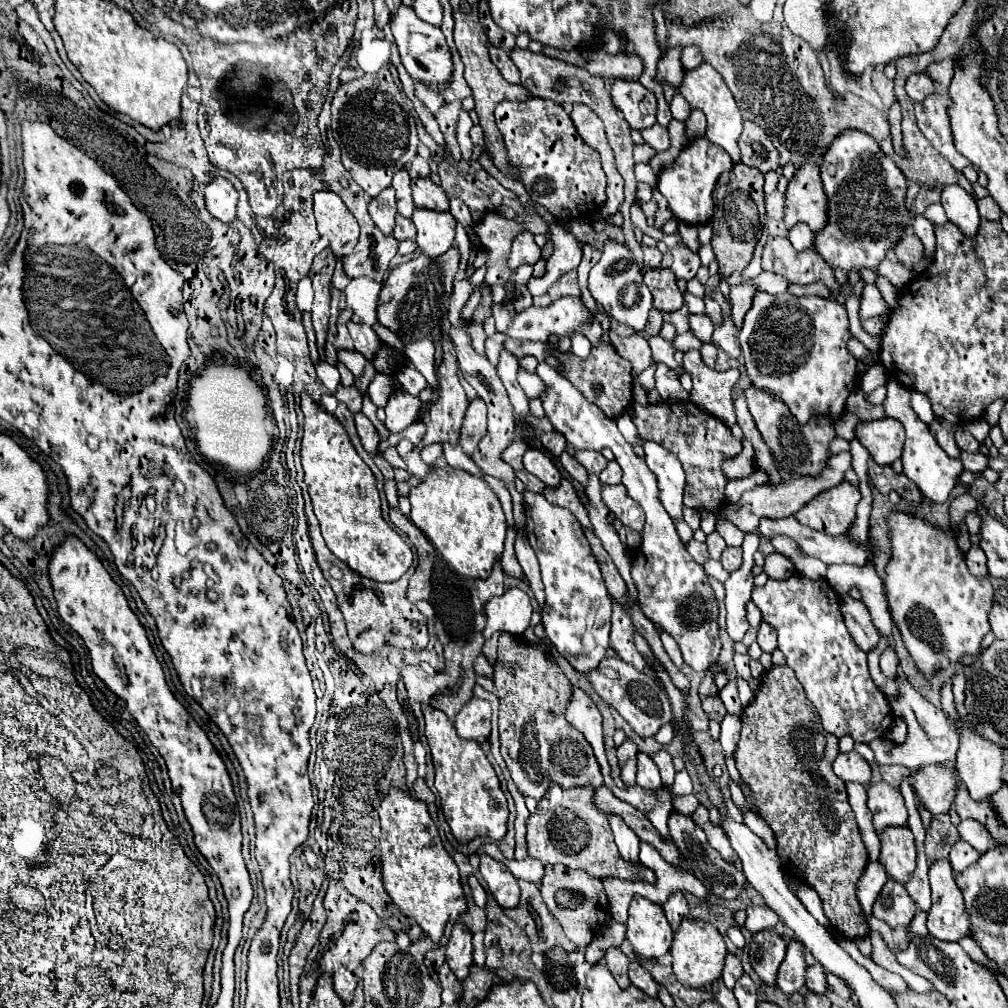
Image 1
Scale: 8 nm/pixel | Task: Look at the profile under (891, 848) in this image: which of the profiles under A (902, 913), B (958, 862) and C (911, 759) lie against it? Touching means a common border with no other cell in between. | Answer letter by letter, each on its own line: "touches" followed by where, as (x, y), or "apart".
A: touches (896, 880)
B: apart
C: apart

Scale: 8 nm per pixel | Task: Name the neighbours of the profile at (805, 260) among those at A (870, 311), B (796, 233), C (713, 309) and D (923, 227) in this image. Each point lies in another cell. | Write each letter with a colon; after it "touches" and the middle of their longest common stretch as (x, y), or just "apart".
A: apart
B: touches (796, 248)
C: apart
D: apart

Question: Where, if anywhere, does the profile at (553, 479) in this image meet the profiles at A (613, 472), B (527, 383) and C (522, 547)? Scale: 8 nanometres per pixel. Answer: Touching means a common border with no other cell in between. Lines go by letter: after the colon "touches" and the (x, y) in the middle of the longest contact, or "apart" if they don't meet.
A: apart
B: apart
C: apart

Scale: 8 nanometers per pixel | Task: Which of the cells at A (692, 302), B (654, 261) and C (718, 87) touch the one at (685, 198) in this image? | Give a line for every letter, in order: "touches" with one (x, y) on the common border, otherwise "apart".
A: apart
B: apart
C: touches (722, 147)

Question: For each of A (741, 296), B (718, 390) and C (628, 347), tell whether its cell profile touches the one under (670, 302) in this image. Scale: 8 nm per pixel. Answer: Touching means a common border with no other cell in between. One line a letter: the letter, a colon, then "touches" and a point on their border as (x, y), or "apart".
A: apart
B: apart
C: apart

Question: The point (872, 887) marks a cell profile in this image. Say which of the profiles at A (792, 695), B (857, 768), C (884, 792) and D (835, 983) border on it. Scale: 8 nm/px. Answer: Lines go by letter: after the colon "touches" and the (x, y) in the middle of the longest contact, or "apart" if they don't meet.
A: touches (856, 891)
B: apart
C: apart
D: apart

